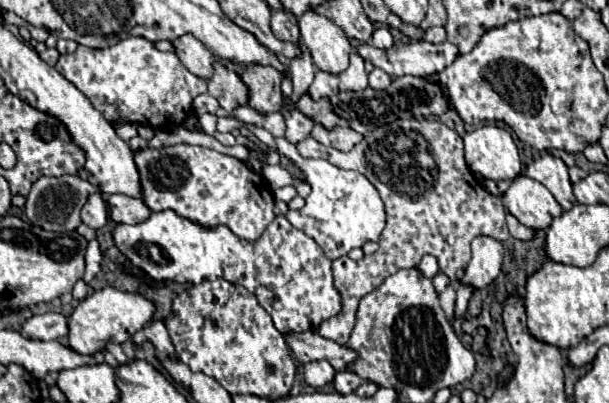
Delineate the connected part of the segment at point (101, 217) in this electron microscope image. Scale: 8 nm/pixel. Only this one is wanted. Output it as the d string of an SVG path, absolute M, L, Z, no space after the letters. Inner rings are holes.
M93 193L81 209L81 221L91 229L101 229L103 225L107 225L107 217L109 209L105 199L101 197L101 193Z

